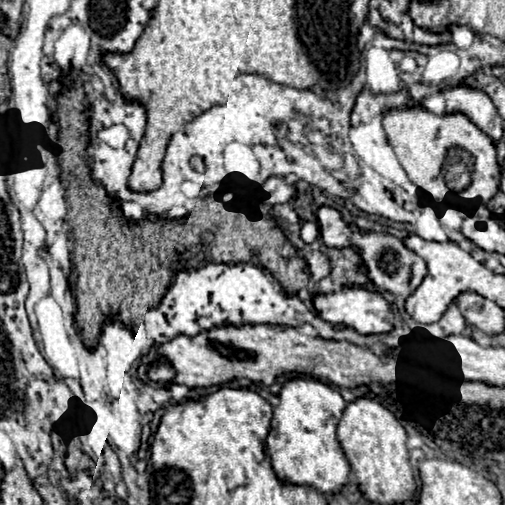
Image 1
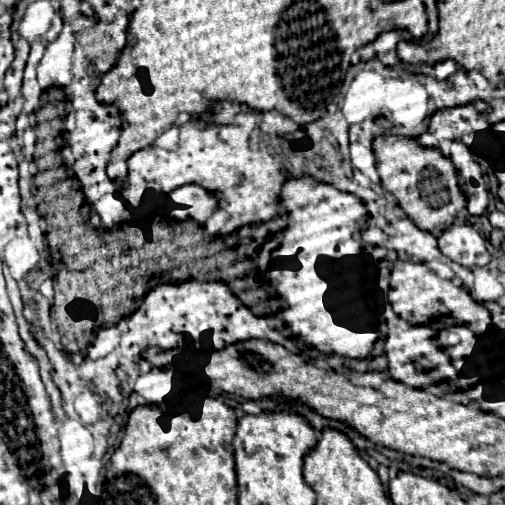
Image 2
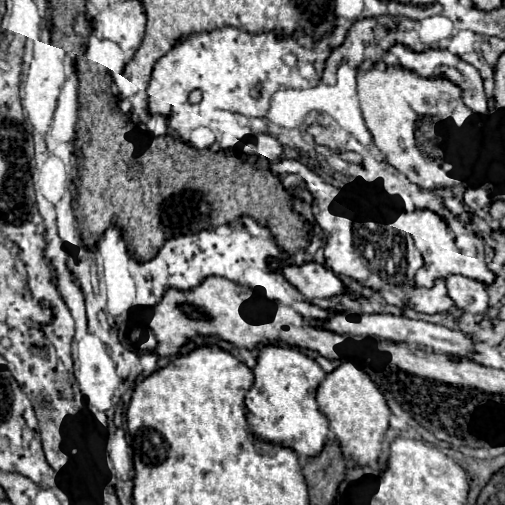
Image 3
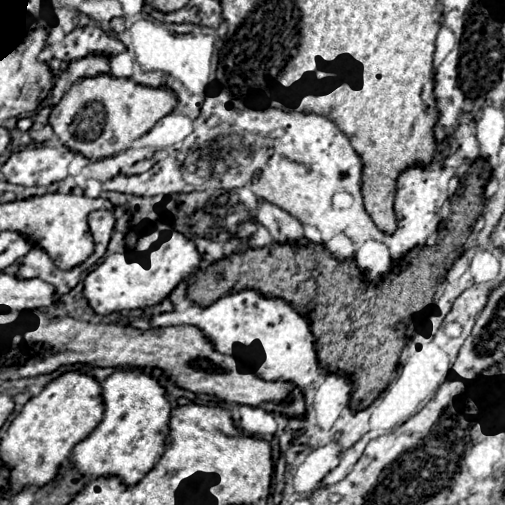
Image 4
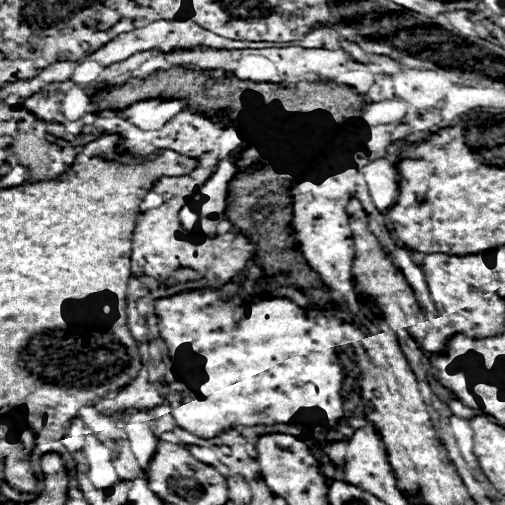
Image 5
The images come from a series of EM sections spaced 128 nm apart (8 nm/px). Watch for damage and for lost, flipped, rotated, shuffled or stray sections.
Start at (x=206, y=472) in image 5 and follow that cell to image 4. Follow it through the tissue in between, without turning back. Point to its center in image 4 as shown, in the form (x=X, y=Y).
(x=101, y=116)

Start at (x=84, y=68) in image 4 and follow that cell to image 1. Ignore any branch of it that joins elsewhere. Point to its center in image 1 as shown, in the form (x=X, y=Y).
(x=460, y=98)

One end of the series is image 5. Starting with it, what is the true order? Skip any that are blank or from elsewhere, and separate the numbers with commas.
5, 2, 4, 1, 3

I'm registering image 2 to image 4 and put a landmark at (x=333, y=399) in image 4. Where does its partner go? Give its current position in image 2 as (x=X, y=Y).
(x=98, y=333)

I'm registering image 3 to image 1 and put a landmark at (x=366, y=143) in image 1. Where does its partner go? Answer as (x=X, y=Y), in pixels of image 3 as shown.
(x=342, y=113)

